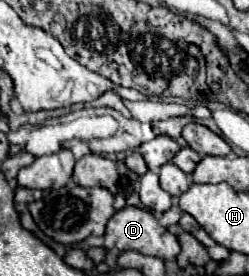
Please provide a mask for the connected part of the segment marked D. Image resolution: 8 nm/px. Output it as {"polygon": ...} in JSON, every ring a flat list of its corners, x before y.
{"polygon":[[124,207,110,217,104,233,104,245,100,247,100,251,106,253,112,247,116,247,118,251,138,251,142,255,160,257,160,259,172,259,180,253,180,245,176,243,176,237,168,233,164,227,160,227,150,211,138,207]]}

